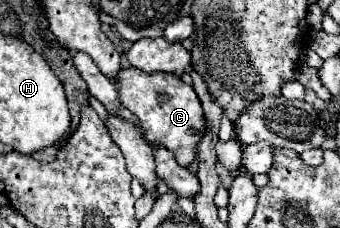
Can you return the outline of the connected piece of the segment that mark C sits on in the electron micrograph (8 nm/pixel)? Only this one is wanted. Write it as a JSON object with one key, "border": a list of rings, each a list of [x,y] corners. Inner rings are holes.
{"border":[[[123,68],[115,76],[115,84],[121,104],[139,118],[139,126],[145,138],[153,146],[161,146],[173,152],[181,166],[189,166],[197,154],[197,144],[205,134],[203,108],[193,88],[173,74],[145,74],[137,68]]]}

